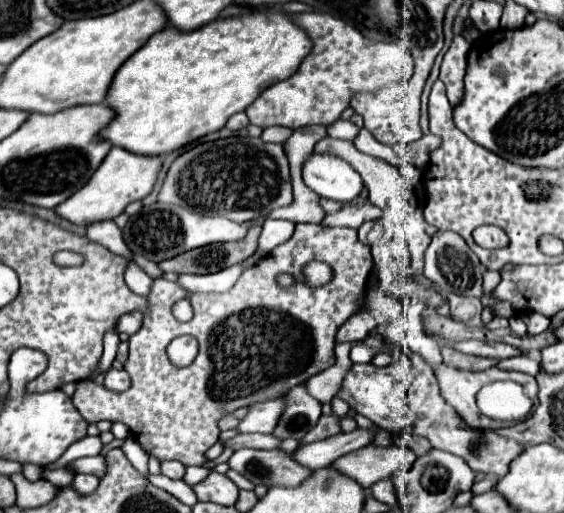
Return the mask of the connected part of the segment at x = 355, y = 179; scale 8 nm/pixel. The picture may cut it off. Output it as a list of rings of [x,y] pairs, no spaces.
[[[312,154],[304,164],[304,182],[316,194],[340,202],[350,202],[364,190],[362,176],[332,154]]]

